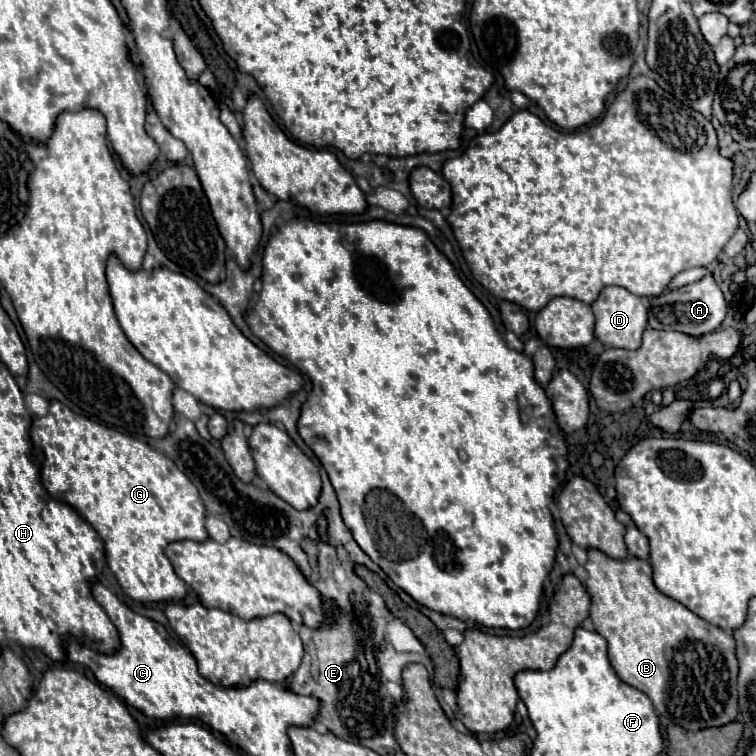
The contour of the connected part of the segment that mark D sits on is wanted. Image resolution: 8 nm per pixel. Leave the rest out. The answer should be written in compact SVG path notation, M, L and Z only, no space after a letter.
M605 287L599 297L591 303L595 315L595 337L605 347L621 347L621 349L639 349L641 335L647 327L647 307L641 297L629 293L623 287Z

